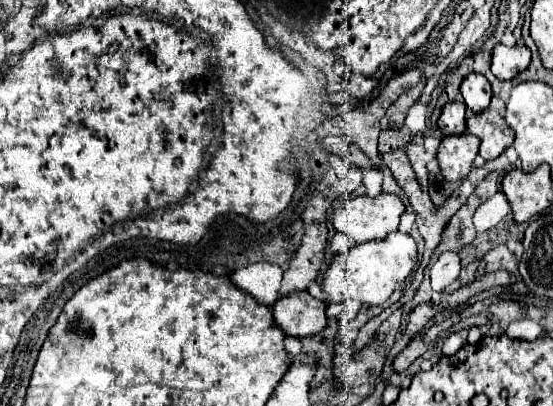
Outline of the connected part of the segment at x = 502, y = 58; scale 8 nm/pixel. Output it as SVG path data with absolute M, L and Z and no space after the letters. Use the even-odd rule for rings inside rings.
M498 43L492 51L492 73L502 79L502 81L510 81L514 79L522 69L528 67L530 63L530 49L526 45L514 45L514 47L506 47L502 43Z

